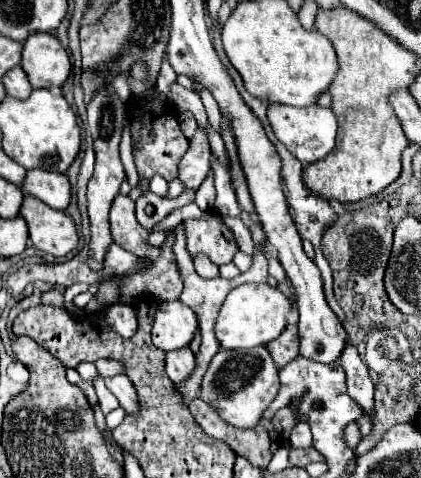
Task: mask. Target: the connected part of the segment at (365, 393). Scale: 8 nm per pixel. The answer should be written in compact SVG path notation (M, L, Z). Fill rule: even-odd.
M348 340L342 356L340 356L340 364L346 372L346 380L348 380L348 392L350 396L364 408L364 410L372 410L374 408L374 384L368 376L368 368L360 358L358 348Z

